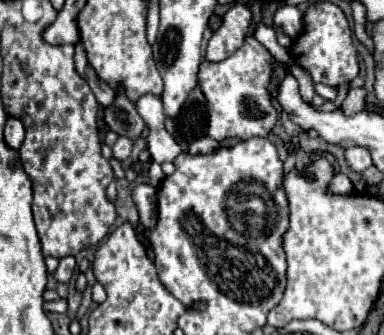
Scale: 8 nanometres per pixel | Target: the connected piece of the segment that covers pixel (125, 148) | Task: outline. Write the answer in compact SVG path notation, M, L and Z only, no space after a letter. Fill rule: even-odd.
M119 136L117 138L117 142L113 144L113 156L117 158L117 160L125 160L125 158L129 158L129 154L131 154L131 148L133 148L133 140L131 138L127 138L127 136Z

